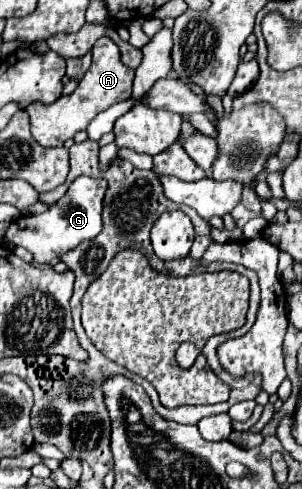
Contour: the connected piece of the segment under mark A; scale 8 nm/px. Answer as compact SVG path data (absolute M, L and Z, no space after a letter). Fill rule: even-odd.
M101 37L93 47L91 67L87 69L81 83L71 95L59 97L51 105L43 105L43 103L29 105L27 113L31 117L31 135L43 147L61 147L77 131L83 131L101 111L131 97L133 73L135 73L133 69L127 69L123 61L119 61L119 47L109 37Z

